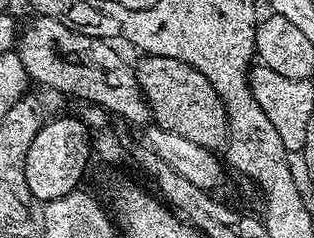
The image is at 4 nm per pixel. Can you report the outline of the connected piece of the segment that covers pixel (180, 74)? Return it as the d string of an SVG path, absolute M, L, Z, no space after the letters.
M148 54L139 59L136 62L139 86L150 108L153 125L168 132L176 132L176 136L185 136L187 140L192 140L192 144L200 144L213 150L219 148L218 146L225 147L230 136L228 116L208 76L184 64L184 60L168 56Z

